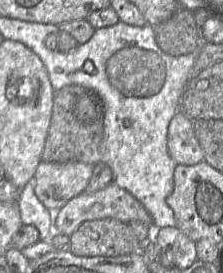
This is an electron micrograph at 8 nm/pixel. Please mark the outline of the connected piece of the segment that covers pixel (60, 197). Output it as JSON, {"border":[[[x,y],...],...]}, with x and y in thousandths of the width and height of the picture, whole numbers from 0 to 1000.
{"border":[[[184,590],[152,641],[161,718],[224,773],[269,769],[305,736],[381,700],[417,634],[417,608],[354,590]]]}

